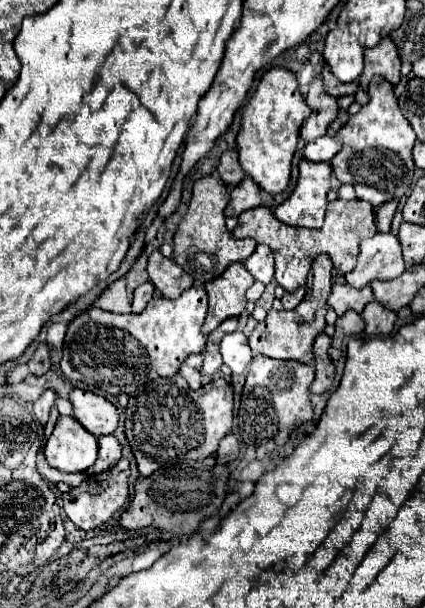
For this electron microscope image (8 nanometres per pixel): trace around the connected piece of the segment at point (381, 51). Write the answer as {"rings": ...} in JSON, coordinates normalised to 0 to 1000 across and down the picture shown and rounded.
{"rings":[[[904,61],[889,74],[861,77],[861,84],[856,84],[856,117],[847,123],[842,150],[833,153],[833,160],[847,173],[866,169],[861,146],[880,123],[913,130],[922,140],[932,140],[941,133],[941,94],[936,94],[936,84],[918,61]]]}

